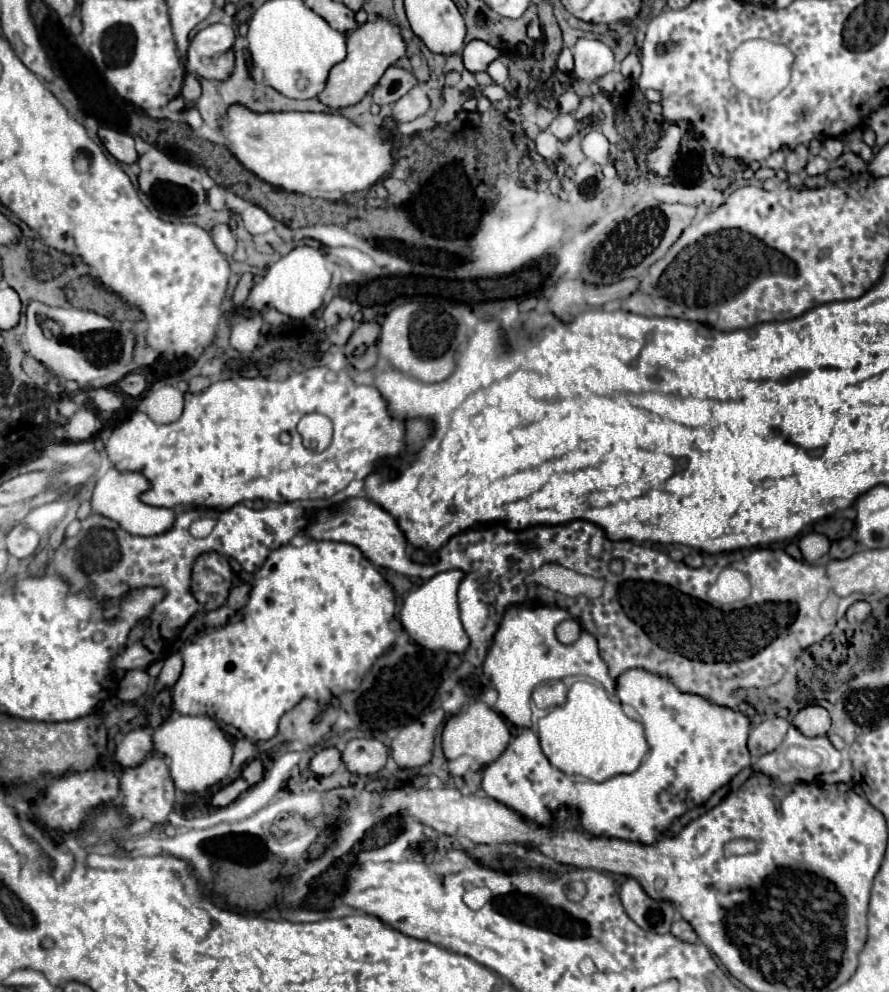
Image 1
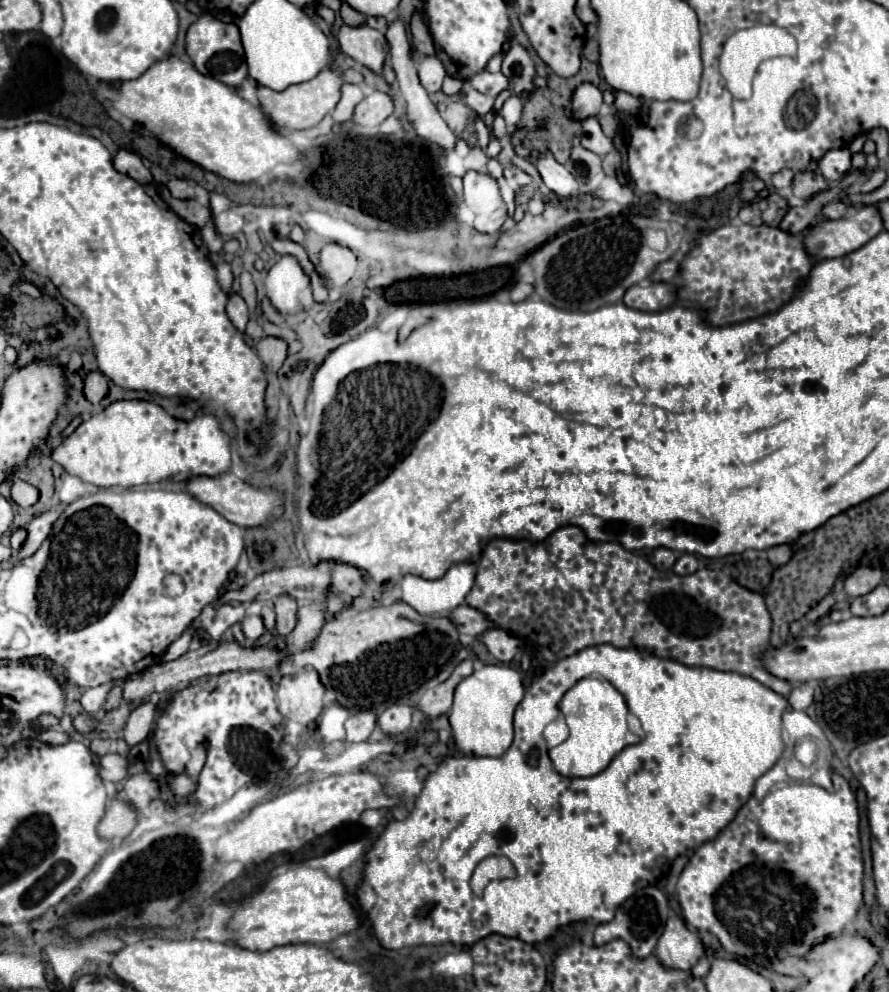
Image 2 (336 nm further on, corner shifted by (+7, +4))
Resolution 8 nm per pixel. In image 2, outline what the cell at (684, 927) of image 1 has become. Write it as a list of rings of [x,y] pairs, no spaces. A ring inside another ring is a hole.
[[[672,916],[656,944],[656,956],[666,968],[690,970],[704,956],[704,944],[678,916]]]

